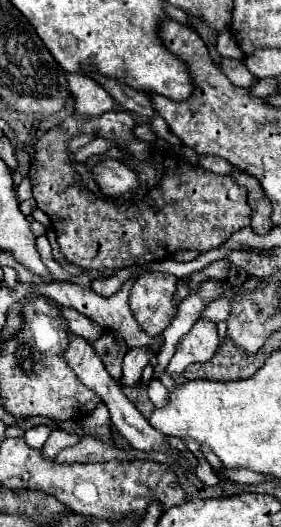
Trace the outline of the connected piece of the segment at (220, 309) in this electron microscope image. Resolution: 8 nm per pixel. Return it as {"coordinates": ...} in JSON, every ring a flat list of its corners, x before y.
{"coordinates":[[220,297,219,299,210,302,210,304,203,310,200,318,216,323,225,321,229,315,230,307,230,299,226,297]]}

